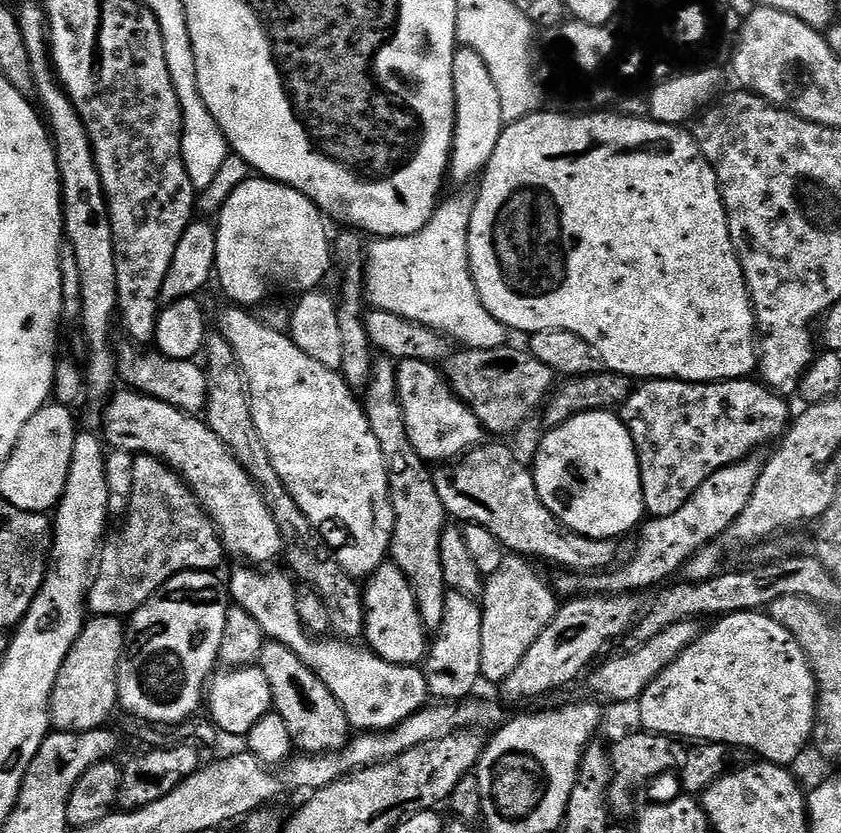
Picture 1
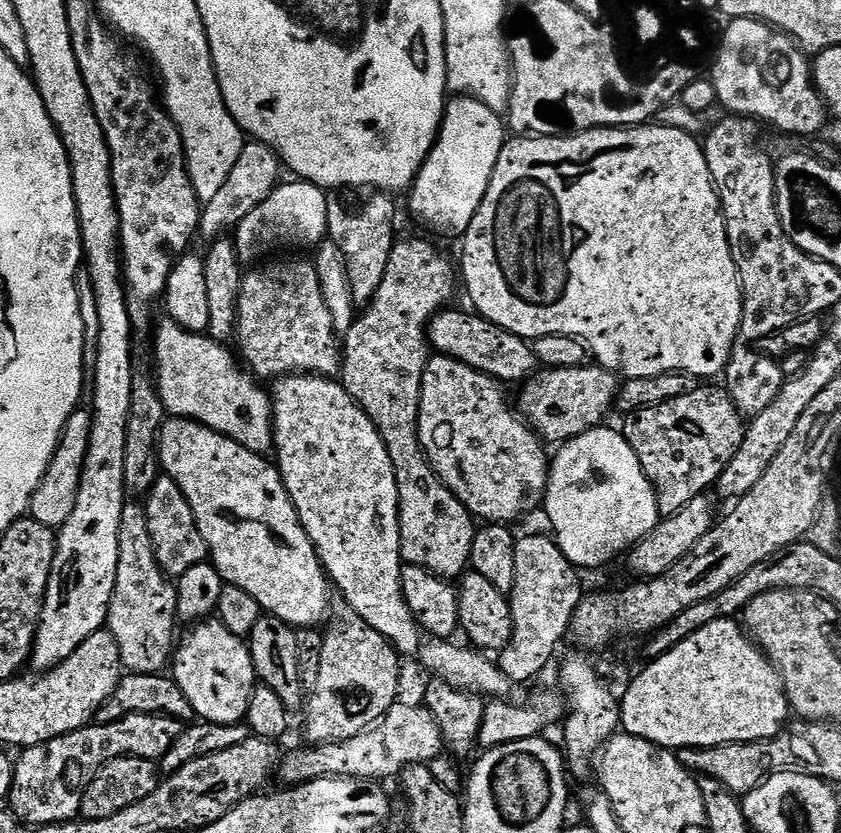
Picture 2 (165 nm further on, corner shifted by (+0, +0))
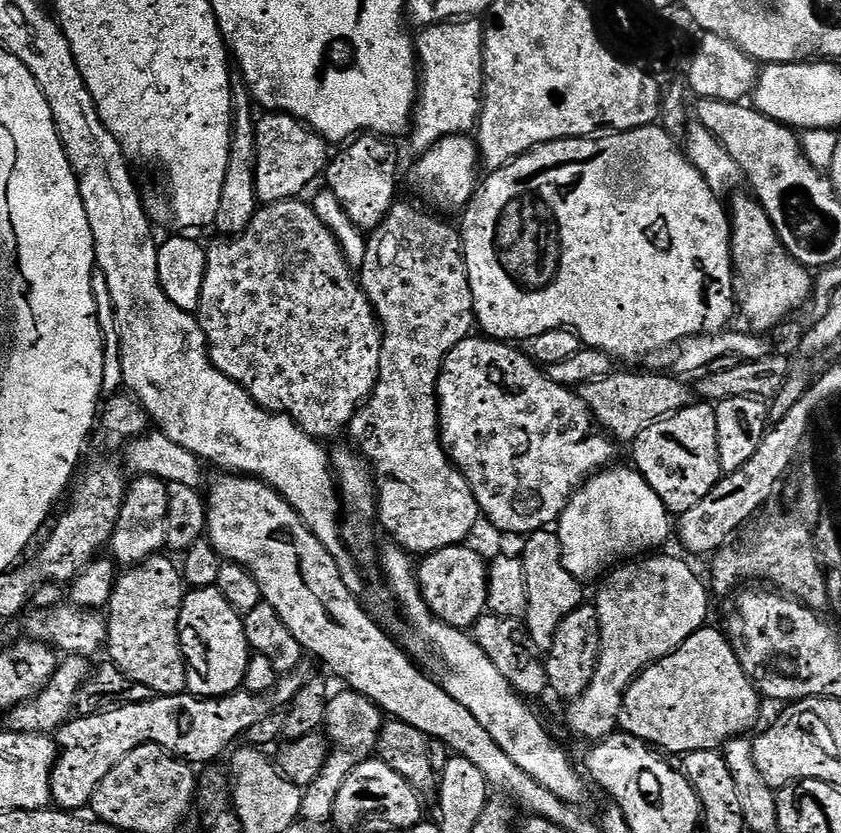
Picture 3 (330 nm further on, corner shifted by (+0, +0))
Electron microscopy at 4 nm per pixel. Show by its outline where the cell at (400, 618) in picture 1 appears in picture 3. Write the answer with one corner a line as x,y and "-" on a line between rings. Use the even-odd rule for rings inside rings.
455,544
446,550
430,552
419,561
416,577
420,583
420,594
428,609
442,622
455,628
471,629
488,612
488,564
474,549
464,544

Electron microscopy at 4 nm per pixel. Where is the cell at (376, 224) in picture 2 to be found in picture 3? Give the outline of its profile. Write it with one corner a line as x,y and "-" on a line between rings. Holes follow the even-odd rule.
361,134
347,146
341,147
340,152
331,157
326,169
327,191
342,202
342,210
346,210
350,222
358,226
360,231
371,234
386,218
392,205
397,203
396,196
396,148
395,143
385,137
371,134

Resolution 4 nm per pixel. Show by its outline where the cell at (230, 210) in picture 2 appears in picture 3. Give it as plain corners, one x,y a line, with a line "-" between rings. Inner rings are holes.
264,112
256,121
257,201
267,206
303,197
316,176
325,175
329,159
329,145
308,125
285,112

